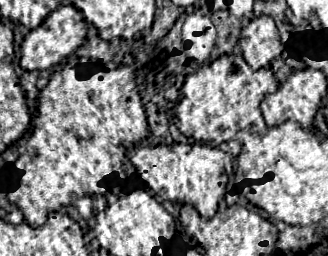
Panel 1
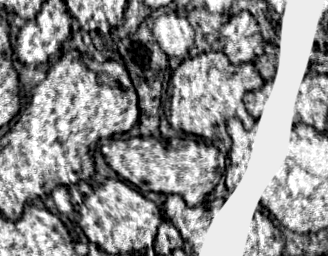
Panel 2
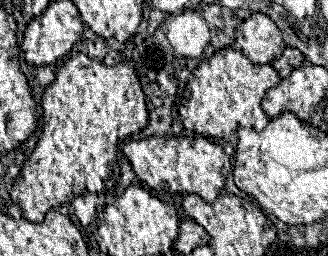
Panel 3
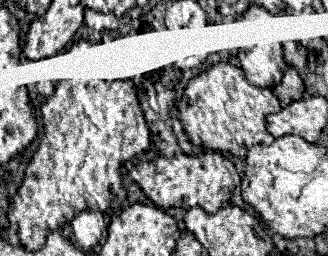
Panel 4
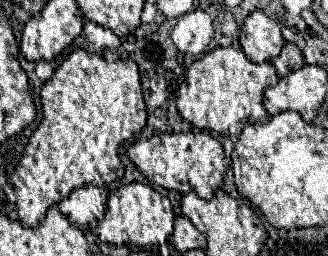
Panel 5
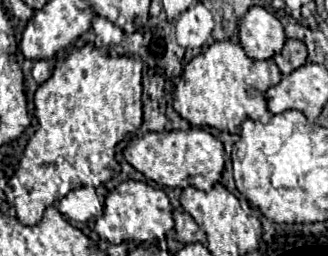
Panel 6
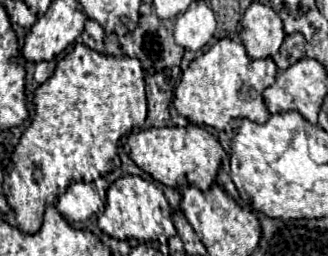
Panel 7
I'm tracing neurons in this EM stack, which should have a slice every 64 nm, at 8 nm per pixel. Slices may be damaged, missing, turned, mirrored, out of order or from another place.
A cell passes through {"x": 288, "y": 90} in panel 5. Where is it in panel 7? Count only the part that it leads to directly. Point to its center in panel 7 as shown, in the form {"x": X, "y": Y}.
{"x": 304, "y": 87}

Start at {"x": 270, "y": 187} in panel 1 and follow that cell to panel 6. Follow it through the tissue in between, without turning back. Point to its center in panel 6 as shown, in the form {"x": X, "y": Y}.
{"x": 293, "y": 172}

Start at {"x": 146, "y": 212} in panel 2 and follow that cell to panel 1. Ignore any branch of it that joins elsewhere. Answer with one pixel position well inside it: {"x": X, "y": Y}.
{"x": 136, "y": 227}

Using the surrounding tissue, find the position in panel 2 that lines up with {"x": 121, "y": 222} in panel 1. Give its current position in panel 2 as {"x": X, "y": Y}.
{"x": 108, "y": 218}

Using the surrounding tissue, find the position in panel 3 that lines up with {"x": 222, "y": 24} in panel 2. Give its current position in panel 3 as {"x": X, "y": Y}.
{"x": 238, "y": 24}

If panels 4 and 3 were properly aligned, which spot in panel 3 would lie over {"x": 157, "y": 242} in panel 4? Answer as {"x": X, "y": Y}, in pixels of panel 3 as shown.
{"x": 156, "y": 230}

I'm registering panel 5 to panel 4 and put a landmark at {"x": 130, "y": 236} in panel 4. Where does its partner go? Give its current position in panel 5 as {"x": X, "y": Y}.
{"x": 126, "y": 215}

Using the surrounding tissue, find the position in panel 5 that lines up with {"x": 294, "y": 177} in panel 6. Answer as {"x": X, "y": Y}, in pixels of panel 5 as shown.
{"x": 296, "y": 179}

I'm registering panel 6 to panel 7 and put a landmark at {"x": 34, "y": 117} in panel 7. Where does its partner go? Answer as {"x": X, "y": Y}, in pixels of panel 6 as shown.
{"x": 36, "y": 124}

